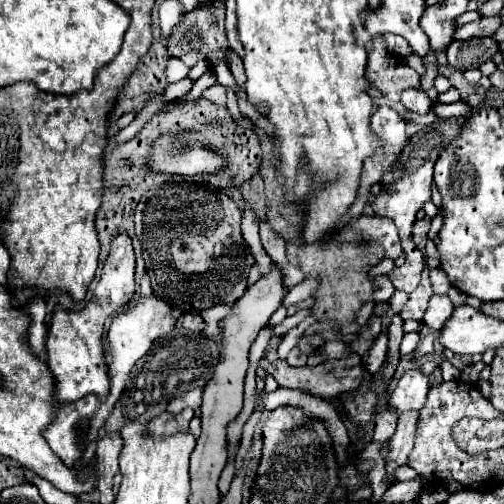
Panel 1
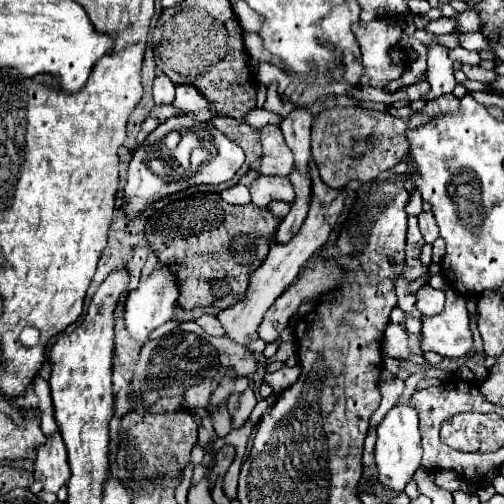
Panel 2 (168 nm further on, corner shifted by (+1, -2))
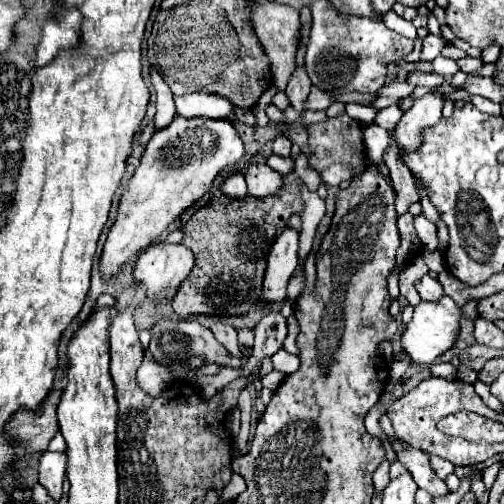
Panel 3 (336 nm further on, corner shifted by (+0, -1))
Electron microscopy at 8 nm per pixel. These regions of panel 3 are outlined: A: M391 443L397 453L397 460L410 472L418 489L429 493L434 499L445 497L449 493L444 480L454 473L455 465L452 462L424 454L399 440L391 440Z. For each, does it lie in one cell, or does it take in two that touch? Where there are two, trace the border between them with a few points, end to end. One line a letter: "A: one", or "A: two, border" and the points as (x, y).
A: two, border (430, 455), (429, 462), (432, 469), (443, 481)

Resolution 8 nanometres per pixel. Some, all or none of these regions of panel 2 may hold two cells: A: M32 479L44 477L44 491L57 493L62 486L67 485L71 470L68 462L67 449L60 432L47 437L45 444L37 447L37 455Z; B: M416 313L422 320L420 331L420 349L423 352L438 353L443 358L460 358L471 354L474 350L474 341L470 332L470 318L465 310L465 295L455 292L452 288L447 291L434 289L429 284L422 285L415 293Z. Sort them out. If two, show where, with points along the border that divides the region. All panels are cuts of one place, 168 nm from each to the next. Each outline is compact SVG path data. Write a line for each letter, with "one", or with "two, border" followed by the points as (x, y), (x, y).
A: one
B: two, border (445, 292), (442, 310), (435, 314), (422, 313), (420, 315)

